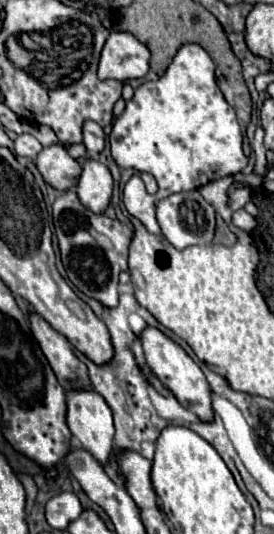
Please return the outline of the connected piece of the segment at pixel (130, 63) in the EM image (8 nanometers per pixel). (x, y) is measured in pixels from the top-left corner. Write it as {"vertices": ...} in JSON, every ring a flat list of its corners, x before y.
{"vertices":[[112,32,104,44,98,78,114,78,120,82,142,78,148,72,150,50,130,32]]}

